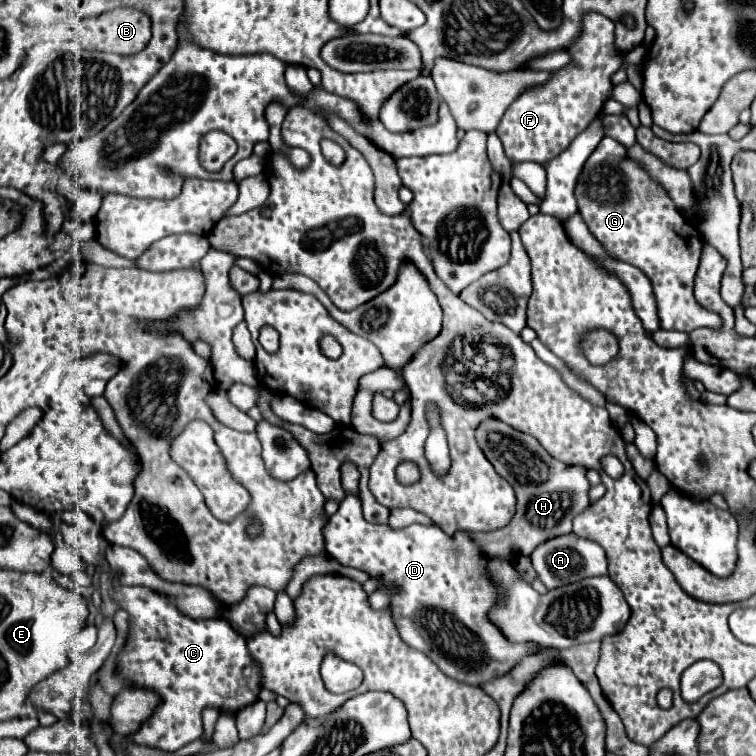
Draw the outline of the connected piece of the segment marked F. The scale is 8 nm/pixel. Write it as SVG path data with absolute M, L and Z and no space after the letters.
M586 12L582 18L580 36L568 46L570 64L552 70L552 80L540 88L528 88L520 100L512 102L504 112L496 134L502 140L504 152L512 162L540 162L556 158L572 140L584 132L602 112L604 102L612 94L612 76L622 66L624 54L614 48L614 24L598 12Z

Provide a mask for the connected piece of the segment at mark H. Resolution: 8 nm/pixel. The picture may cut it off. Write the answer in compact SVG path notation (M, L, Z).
M496 418L482 422L478 428L478 444L496 472L508 480L516 494L516 514L510 524L492 532L468 532L486 556L510 560L510 550L520 550L530 556L540 542L572 532L572 518L590 504L586 468L554 460L532 436L518 432Z

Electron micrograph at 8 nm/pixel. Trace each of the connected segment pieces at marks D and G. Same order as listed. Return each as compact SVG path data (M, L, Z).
M344 462L341 467L341 482L346 496L340 502L338 512L328 518L328 528L324 530L324 544L328 548L328 554L336 558L340 564L366 570L370 576L384 576L386 584L398 584L402 588L402 594L396 594L390 602L402 640L412 648L428 654L446 676L470 686L478 686L494 676L508 672L512 664L516 664L516 660L530 654L528 652L530 642L510 644L500 634L500 630L488 620L488 610L494 604L498 590L492 588L494 584L490 582L488 572L484 568L486 556L480 552L480 548L470 538L464 540L458 534L454 536L444 534L438 526L414 524L402 530L392 530L390 526L366 522L362 516L358 480L360 473L356 464Z
M604 136L576 184L578 210L590 232L606 246L612 256L640 268L654 286L660 326L664 330L692 332L702 326L722 324L716 312L702 308L694 300L694 276L702 252L702 236L697 228L684 222L664 188L654 182L640 164L626 156L626 148Z

